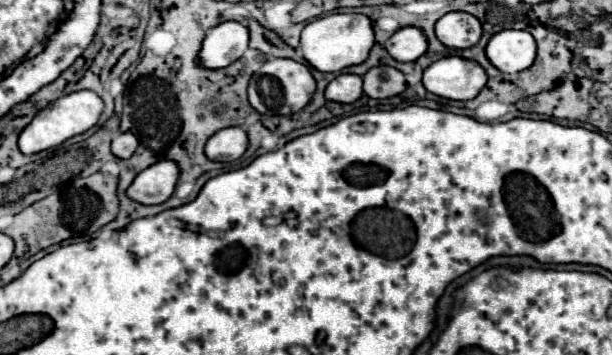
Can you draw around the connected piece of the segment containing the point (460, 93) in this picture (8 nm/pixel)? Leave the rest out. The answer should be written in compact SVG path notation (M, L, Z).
M445 56L425 68L423 86L441 98L471 100L485 86L485 70L473 60Z

